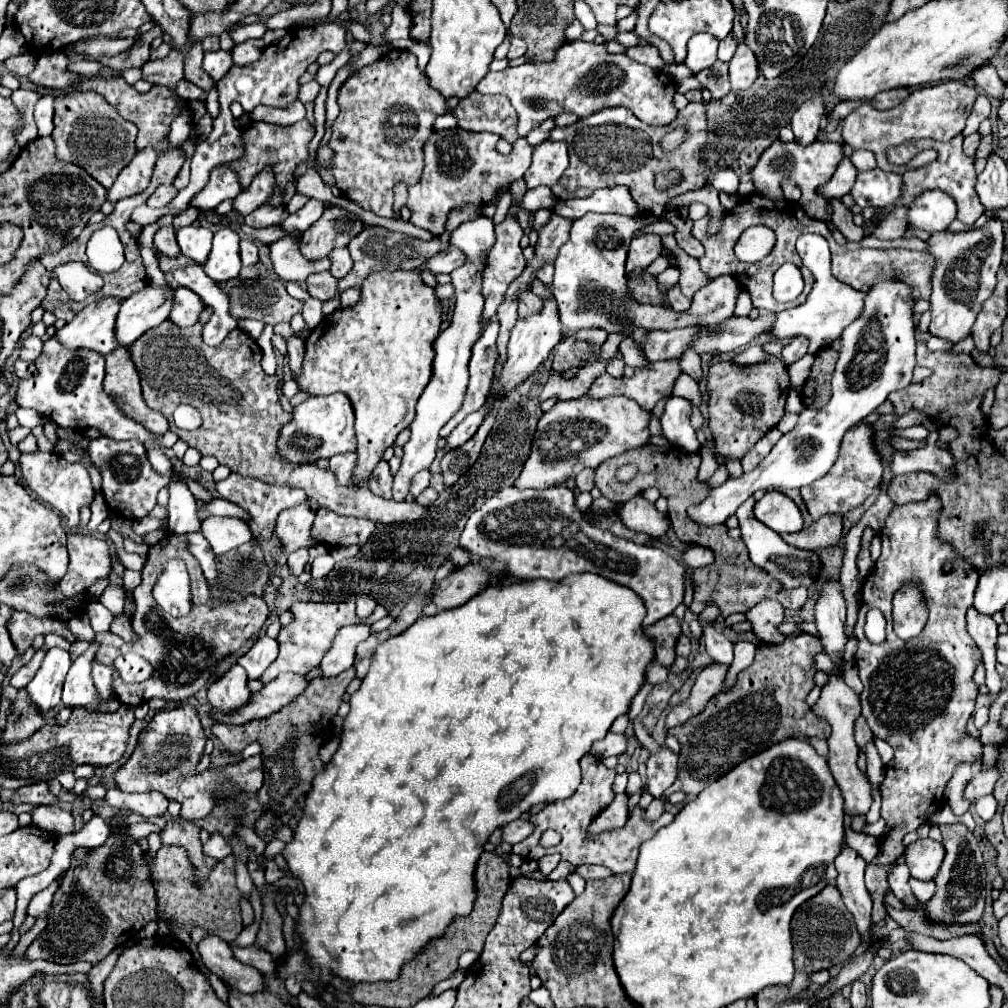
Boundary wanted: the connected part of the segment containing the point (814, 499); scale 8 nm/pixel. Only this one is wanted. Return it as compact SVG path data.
M857 424L845 432L841 452L833 468L821 480L815 480L811 486L801 488L801 496L813 520L819 520L825 514L843 516L849 510L861 506L867 500L867 496L875 488L879 488L881 480L883 480L883 458L875 446L875 428L873 424Z

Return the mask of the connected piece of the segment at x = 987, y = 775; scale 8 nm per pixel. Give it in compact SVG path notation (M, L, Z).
M989 770L989 772L975 774L971 778L971 782L967 784L967 788L965 788L965 798L969 802L975 802L975 800L979 800L983 796L993 794L993 786L995 786L997 778L999 778L999 772L997 770Z

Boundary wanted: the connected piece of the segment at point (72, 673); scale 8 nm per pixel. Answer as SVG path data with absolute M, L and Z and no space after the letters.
M94 640L89 648L73 662L65 678L65 688L63 688L63 698L61 698L65 706L99 704L97 690L91 678L91 662L93 662L97 648L99 648L99 643Z

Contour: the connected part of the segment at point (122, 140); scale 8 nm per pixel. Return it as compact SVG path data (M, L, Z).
M65 92L65 94L61 94L55 100L55 130L53 130L51 136L53 136L55 144L57 144L57 158L59 160L71 162L71 164L77 164L77 166L83 166L95 180L99 180L107 188L115 182L119 170L123 170L123 166L127 166L127 162L131 162L131 158L137 152L137 148L135 148L137 126L133 122L125 120L97 92Z

